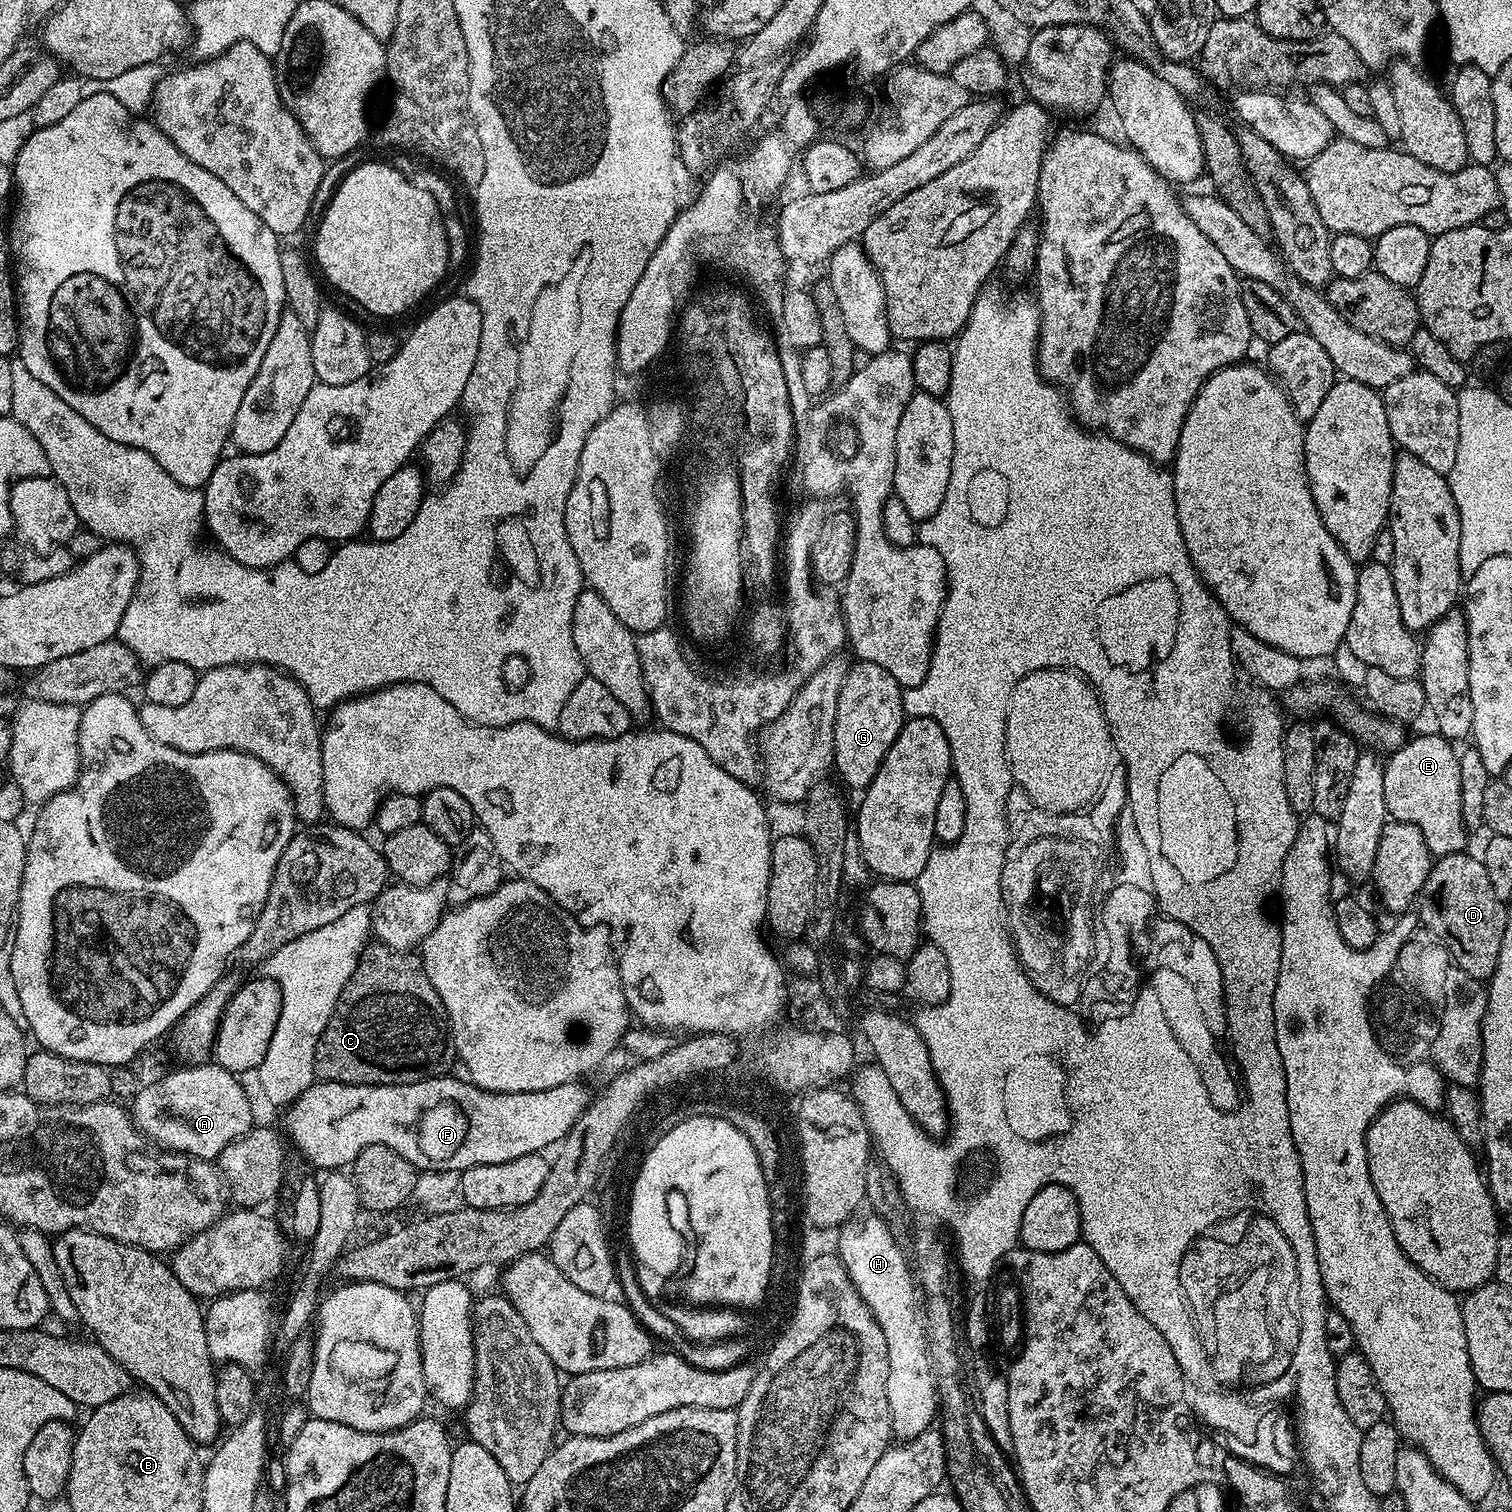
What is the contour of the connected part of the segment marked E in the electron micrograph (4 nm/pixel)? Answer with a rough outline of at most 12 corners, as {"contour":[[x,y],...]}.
{"contour":[[1439,734],[1405,739],[1382,783],[1392,820],[1433,857],[1469,846],[1459,755]]}

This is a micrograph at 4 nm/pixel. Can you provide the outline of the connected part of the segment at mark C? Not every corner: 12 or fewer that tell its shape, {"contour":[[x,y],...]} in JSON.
{"contour":[[369,943],[318,1042],[339,1084],[454,1064],[419,959]]}

